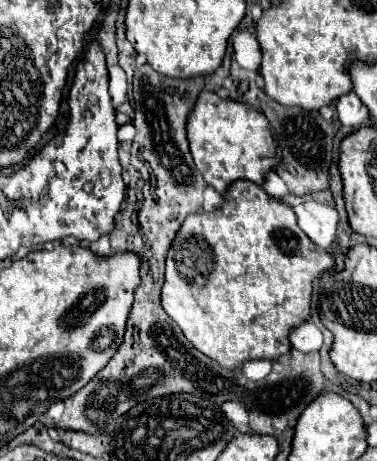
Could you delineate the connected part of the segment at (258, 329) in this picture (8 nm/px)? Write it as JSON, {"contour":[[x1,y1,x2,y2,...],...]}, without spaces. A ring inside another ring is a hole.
{"contour":[[238,180,238,184,234,184,234,188,230,188,230,192,224,196,224,204,212,212,198,212,198,214,190,214,170,252,166,258,166,282,162,288,162,308,166,310,166,314,182,328,184,336,194,344,196,350,200,350,202,354,206,354,208,358,216,360,222,368,228,370,238,370,242,368,244,362,248,360,258,360,258,358,266,358,266,360,278,360,280,356,286,356,290,352,290,340,288,334,292,328,300,326,304,320,310,318,310,300,312,300,312,280,318,278,322,272,334,270,334,256,330,252,322,252,316,248,316,244,312,244,312,240,300,230,298,222,296,222,296,214,292,212,292,208,276,198,272,198,262,186,258,184,250,184,248,180]]}

